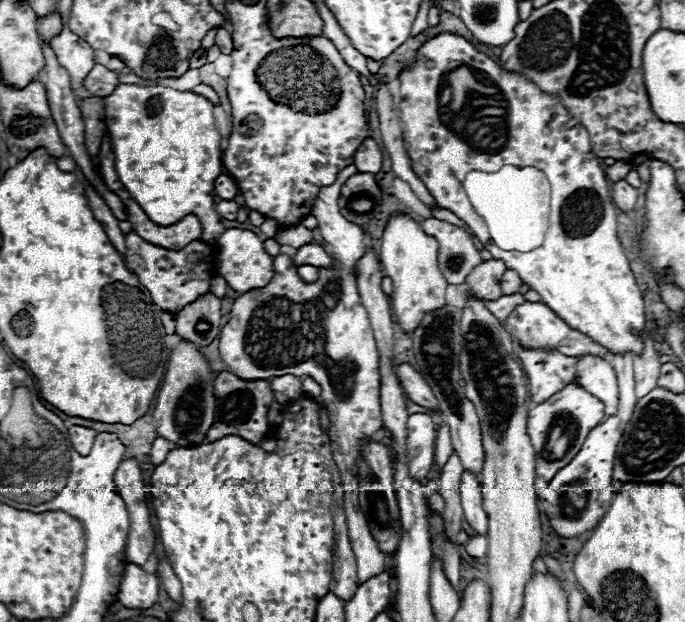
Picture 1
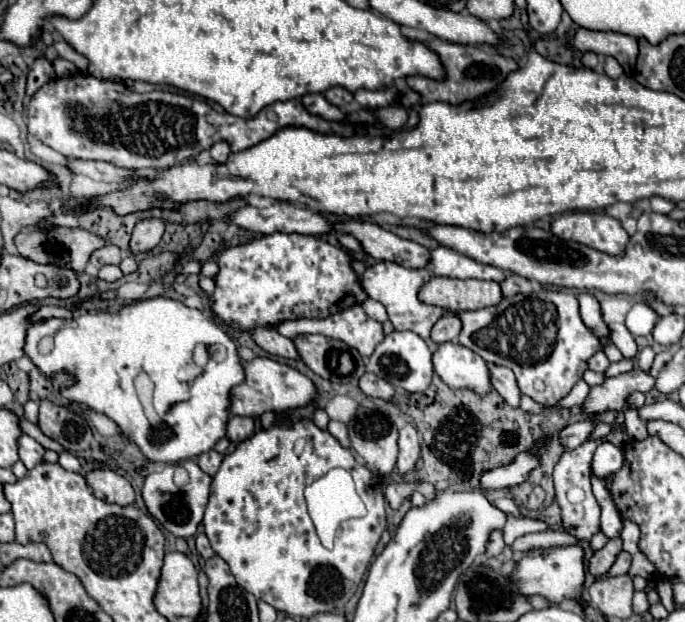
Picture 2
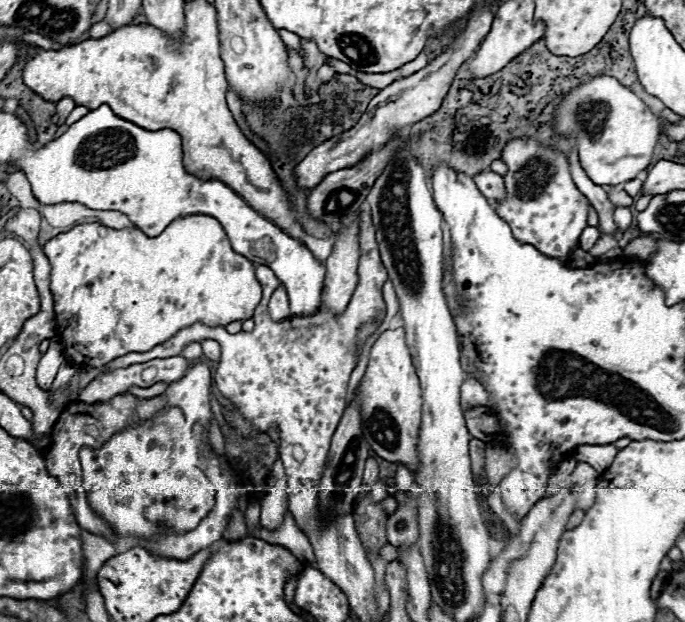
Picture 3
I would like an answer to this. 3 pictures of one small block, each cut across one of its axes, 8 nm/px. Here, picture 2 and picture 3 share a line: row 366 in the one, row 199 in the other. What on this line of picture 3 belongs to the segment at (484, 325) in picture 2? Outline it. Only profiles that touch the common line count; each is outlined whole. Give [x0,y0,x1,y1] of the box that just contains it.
[496,138,588,258]

